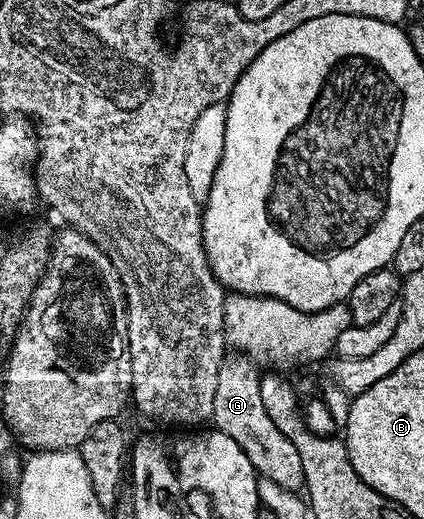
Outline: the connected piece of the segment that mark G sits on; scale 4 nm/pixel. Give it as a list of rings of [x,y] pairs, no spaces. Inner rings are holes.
[[[232,352],[225,357],[218,372],[218,389],[214,392],[214,412],[211,421],[215,429],[226,432],[242,452],[246,452],[246,460],[256,469],[259,477],[274,480],[274,484],[282,484],[282,488],[299,491],[304,484],[302,472],[302,456],[294,449],[294,443],[287,435],[278,432],[274,420],[266,416],[266,407],[262,404],[260,391],[261,371],[257,363],[247,354]]]

